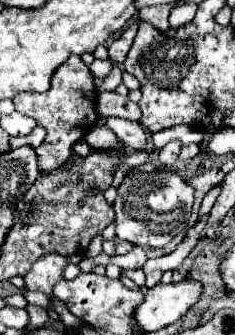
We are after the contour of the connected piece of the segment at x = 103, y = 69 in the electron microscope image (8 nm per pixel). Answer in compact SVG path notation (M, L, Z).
M94 60L94 62L90 64L90 72L92 72L96 78L104 78L104 76L110 74L112 66L114 66L114 64L112 64L110 60Z

